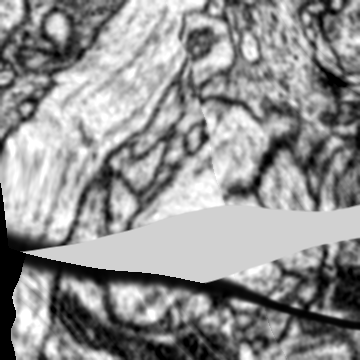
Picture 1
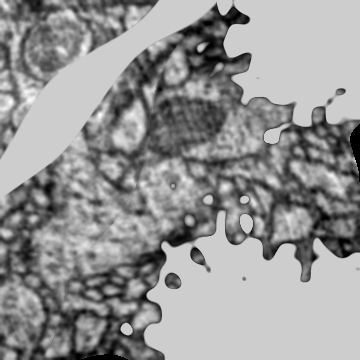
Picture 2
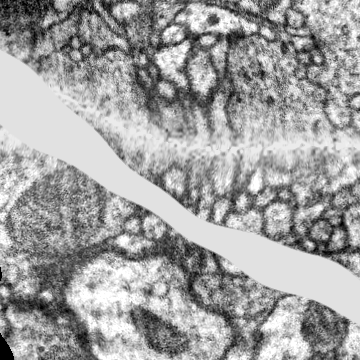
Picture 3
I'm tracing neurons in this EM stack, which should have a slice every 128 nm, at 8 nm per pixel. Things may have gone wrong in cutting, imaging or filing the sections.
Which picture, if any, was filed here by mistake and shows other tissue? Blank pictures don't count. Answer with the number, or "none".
1

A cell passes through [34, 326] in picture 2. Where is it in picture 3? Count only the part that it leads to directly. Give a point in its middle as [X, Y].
[282, 352]

